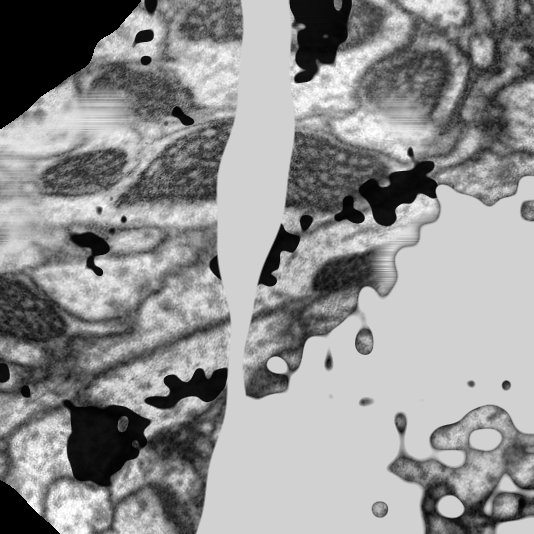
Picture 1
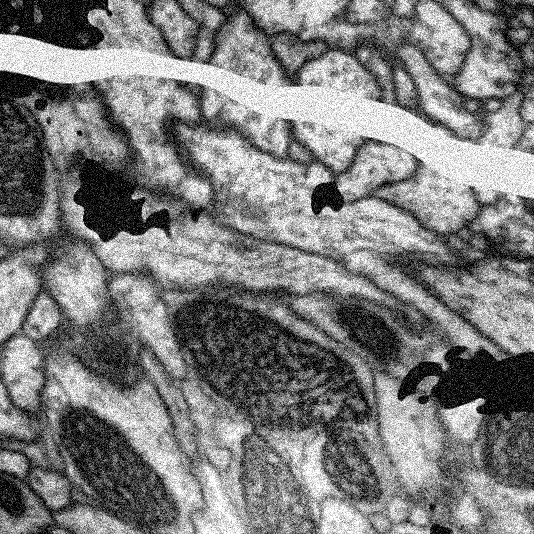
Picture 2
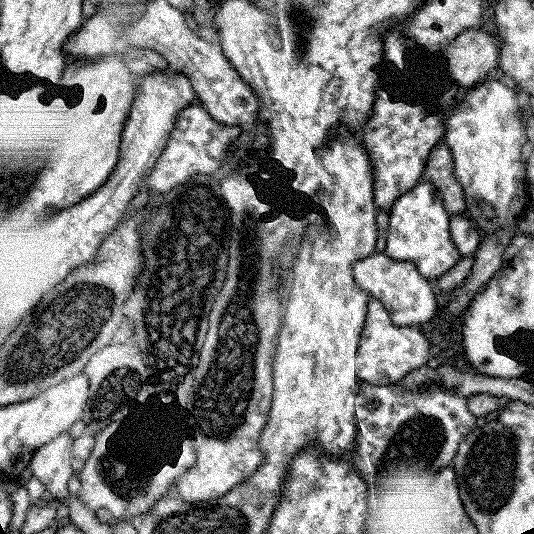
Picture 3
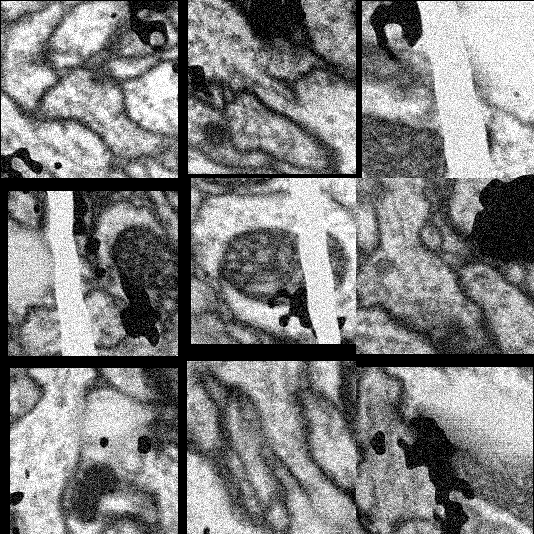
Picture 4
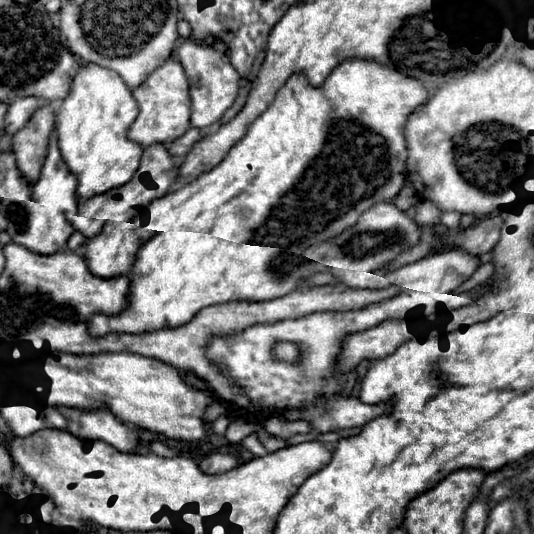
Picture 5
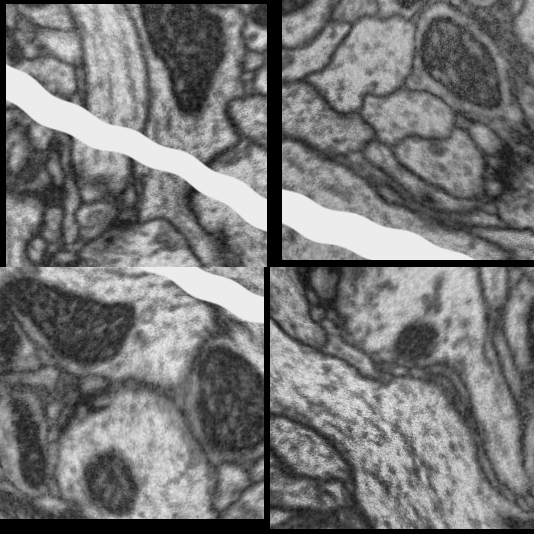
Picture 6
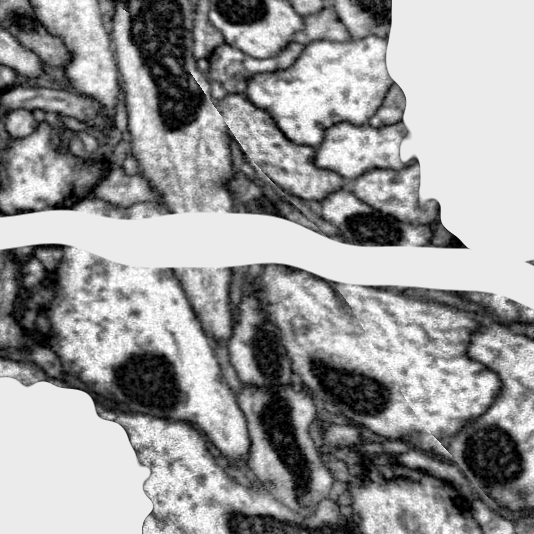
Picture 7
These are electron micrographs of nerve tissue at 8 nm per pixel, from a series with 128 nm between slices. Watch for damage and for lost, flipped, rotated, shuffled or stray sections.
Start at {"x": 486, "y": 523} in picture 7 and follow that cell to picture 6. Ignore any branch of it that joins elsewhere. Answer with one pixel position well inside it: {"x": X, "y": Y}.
{"x": 234, "y": 484}

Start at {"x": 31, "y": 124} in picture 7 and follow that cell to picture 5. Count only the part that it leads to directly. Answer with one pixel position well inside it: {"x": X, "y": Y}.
{"x": 100, "y": 424}

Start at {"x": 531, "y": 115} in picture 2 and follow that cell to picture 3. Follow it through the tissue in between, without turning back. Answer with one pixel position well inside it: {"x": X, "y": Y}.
{"x": 480, "y": 405}

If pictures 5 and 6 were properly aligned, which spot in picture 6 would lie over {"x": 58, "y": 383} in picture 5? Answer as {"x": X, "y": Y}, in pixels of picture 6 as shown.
{"x": 110, "y": 79}

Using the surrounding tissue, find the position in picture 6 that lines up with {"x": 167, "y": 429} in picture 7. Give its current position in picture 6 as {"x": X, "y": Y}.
{"x": 432, "y": 386}

